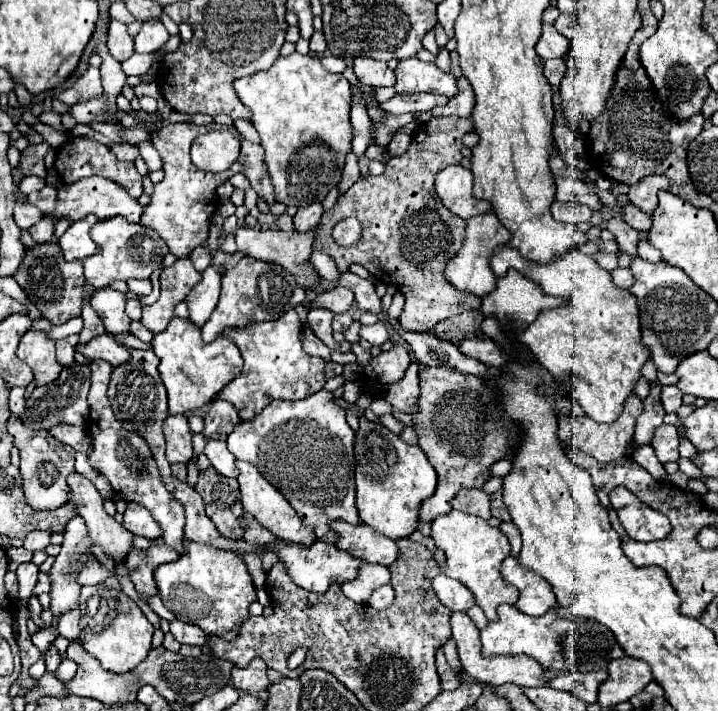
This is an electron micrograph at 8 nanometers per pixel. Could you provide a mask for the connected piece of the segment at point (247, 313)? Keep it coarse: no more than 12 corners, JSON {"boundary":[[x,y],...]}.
{"boundary":[[242,258],[224,272],[220,302],[202,326],[278,320],[306,302],[280,264]]}

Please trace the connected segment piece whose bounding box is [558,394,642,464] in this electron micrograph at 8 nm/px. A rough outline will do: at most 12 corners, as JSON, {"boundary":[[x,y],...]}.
{"boundary":[[636,394],[622,416],[598,424],[588,416],[558,414],[558,438],[594,456],[618,460],[642,414]]}

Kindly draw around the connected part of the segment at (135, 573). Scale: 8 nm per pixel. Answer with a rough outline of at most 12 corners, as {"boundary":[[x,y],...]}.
{"boundary":[[172,548],[130,550],[130,580],[144,596],[154,596],[152,572],[178,560]]}

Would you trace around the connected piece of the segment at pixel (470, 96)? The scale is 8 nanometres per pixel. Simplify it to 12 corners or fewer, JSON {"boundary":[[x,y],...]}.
{"boundary":[[466,78],[446,106],[432,108],[432,116],[464,116],[474,108],[474,92]]}

